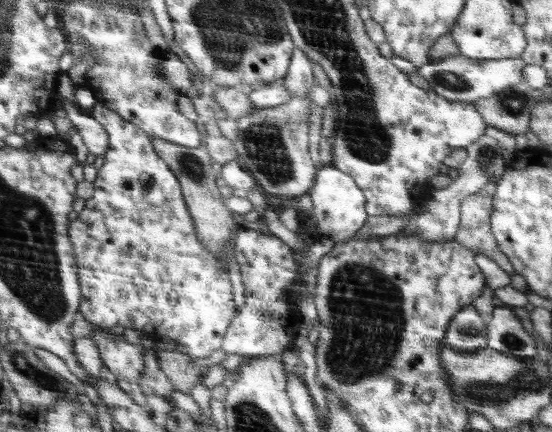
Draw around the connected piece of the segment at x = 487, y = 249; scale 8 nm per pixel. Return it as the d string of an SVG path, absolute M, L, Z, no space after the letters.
M489 182L480 192L462 200L459 229L453 240L473 250L475 254L488 256L511 277L515 274L514 267L498 248L497 240L491 233L490 218L494 212L495 184L496 182Z

